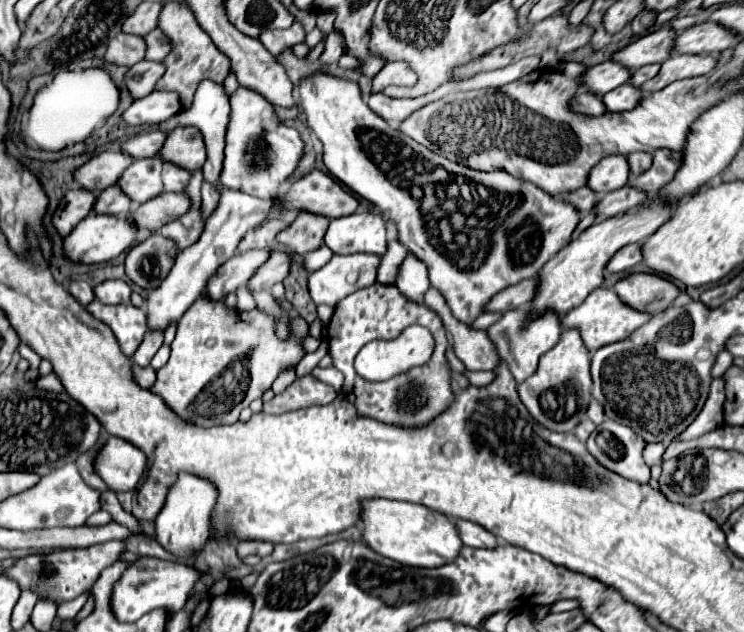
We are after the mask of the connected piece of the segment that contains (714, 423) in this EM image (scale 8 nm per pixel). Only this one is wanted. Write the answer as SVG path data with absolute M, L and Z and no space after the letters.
M716 378L710 386L710 396L698 414L698 418L680 434L682 440L692 440L698 438L718 426L724 424L724 414L722 414L722 404L724 404L724 380Z

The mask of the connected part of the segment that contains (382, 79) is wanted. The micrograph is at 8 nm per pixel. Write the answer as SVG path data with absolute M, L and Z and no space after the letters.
M392 62L386 64L372 80L372 94L382 92L388 84L396 86L414 86L416 84L416 74L404 64L404 62Z

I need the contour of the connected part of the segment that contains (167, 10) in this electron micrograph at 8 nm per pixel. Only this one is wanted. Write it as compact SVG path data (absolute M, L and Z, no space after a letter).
M166 4L158 16L158 28L164 32L164 36L168 36L172 52L162 62L166 66L166 72L154 90L176 92L184 104L184 110L188 110L192 96L202 80L212 80L216 84L222 84L226 80L230 72L230 60L216 48L216 44L212 44L210 36L200 28L200 24L196 24L196 18L186 4Z

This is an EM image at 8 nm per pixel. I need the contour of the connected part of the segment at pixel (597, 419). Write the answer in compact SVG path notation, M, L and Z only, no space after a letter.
M590 400L586 416L588 416L594 424L600 424L600 422L604 420L604 408L602 408L602 404L600 404L600 402L596 402L596 400Z

